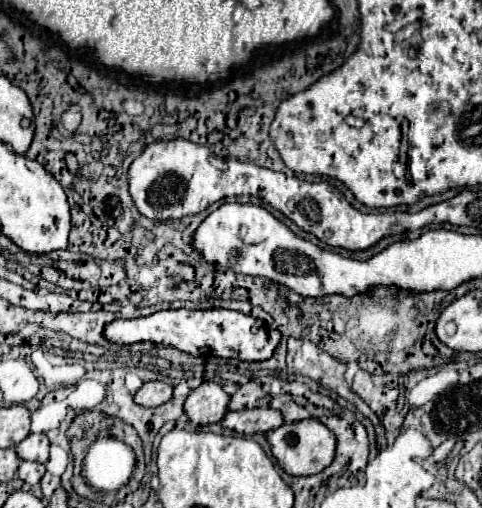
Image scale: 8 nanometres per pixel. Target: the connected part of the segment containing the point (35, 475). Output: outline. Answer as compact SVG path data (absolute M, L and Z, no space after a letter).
M22 462L18 468L18 478L30 486L36 486L44 476L44 464L40 462Z

